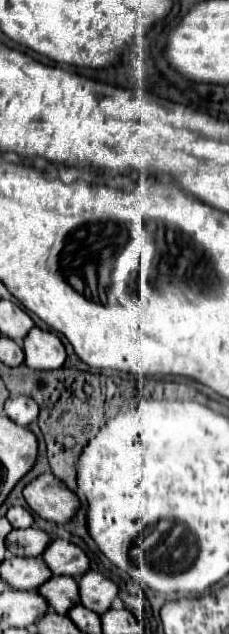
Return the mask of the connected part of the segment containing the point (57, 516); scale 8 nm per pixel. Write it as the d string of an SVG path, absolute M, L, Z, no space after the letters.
M50 472L40 474L22 490L28 506L44 520L62 524L76 514L78 498Z

